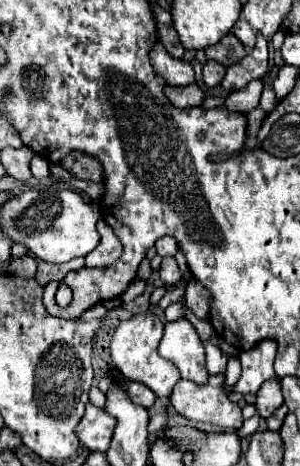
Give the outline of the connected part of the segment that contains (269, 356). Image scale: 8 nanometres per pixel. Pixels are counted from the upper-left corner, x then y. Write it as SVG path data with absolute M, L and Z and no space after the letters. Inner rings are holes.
M262 341L258 343L258 347L254 351L244 351L240 355L242 361L242 375L238 379L238 383L232 387L232 391L236 393L256 393L260 389L260 385L268 379L274 379L274 357L276 357L276 341Z

